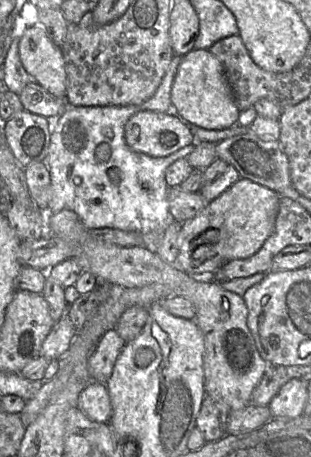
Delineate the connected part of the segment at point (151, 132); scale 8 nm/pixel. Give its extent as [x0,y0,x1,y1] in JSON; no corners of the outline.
[124,111,195,157]

